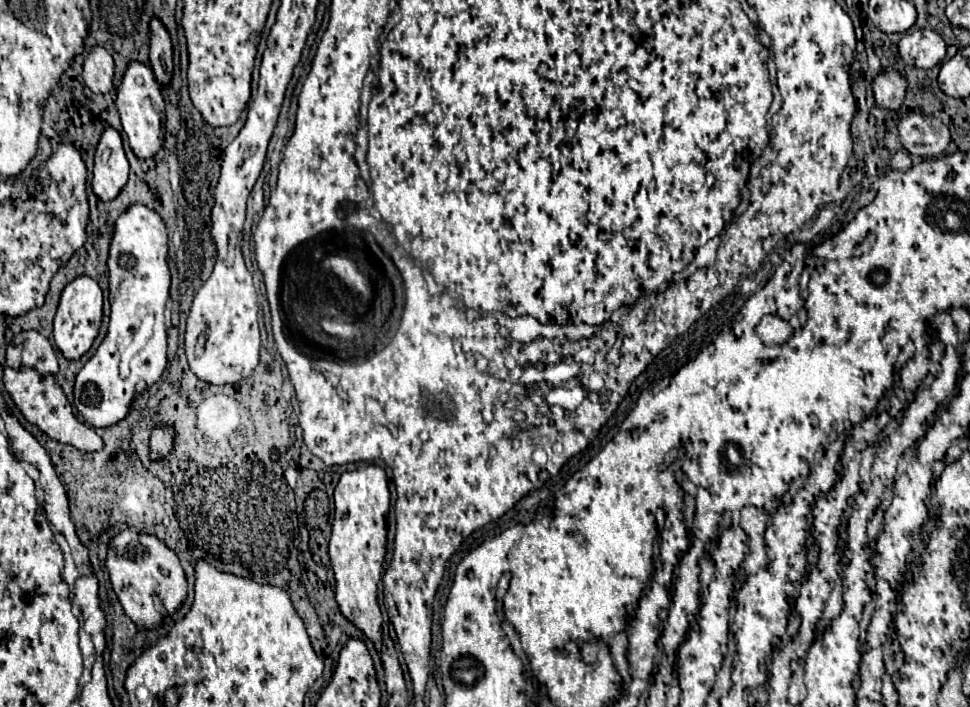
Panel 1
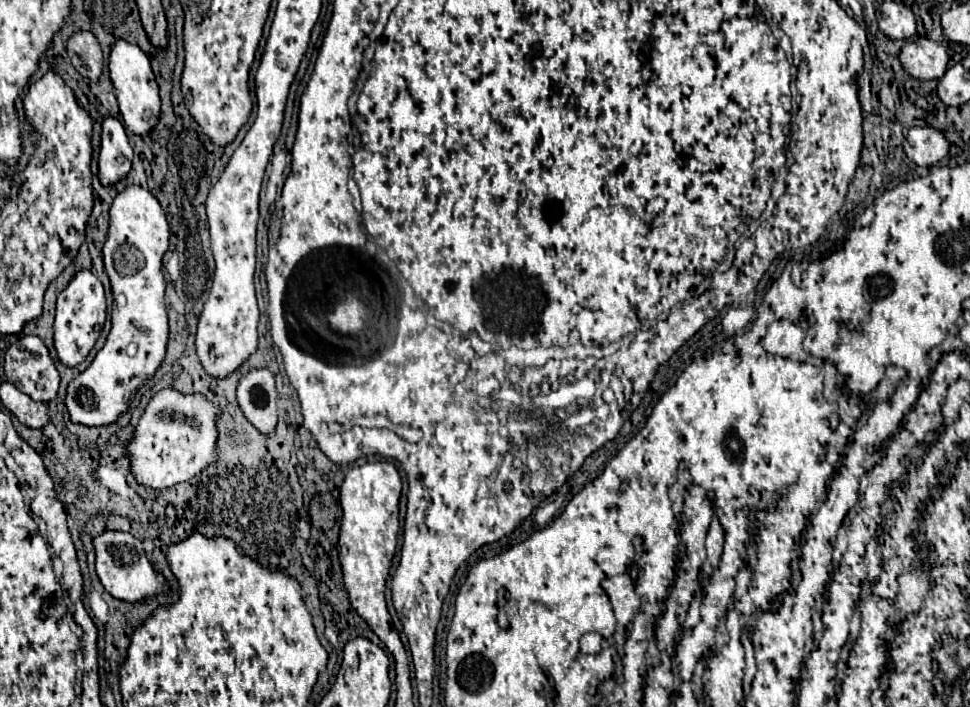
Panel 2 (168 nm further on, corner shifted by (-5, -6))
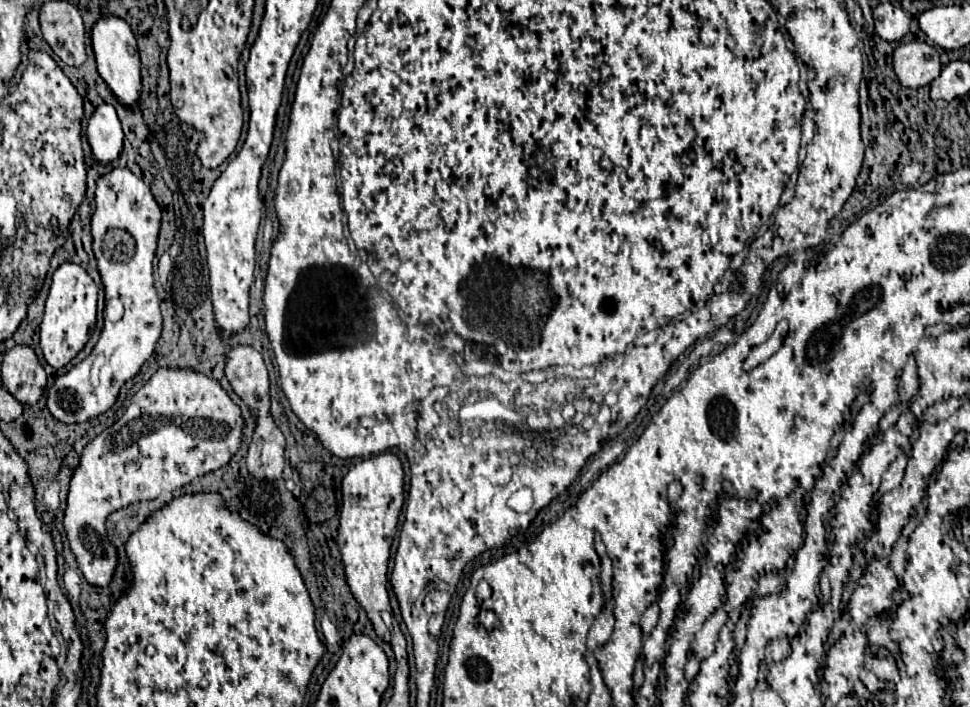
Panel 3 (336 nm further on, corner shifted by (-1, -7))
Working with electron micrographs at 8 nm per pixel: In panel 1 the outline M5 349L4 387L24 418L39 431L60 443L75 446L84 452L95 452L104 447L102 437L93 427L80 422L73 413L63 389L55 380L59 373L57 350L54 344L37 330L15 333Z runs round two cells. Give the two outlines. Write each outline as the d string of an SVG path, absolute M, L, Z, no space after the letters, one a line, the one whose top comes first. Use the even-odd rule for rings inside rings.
M37 330L15 333L13 338L5 349L5 367L13 370L32 368L41 376L58 375L58 352L51 341Z
M4 368L4 387L14 400L16 408L24 418L38 427L39 431L60 443L75 446L84 452L95 452L104 447L102 437L93 430L93 427L80 422L73 413L73 406L68 402L63 389L57 384L54 376L41 376L32 368L13 370Z

